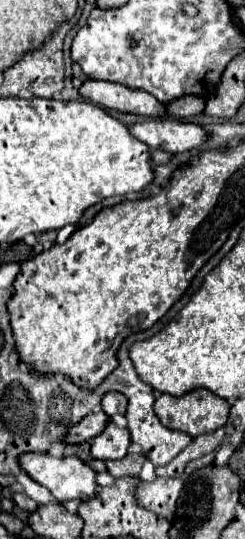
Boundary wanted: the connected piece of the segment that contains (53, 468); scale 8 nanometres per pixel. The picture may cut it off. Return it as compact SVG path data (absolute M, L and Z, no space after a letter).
M41 452L19 456L19 466L27 476L45 486L57 502L89 500L95 496L95 472L77 456L55 458Z

